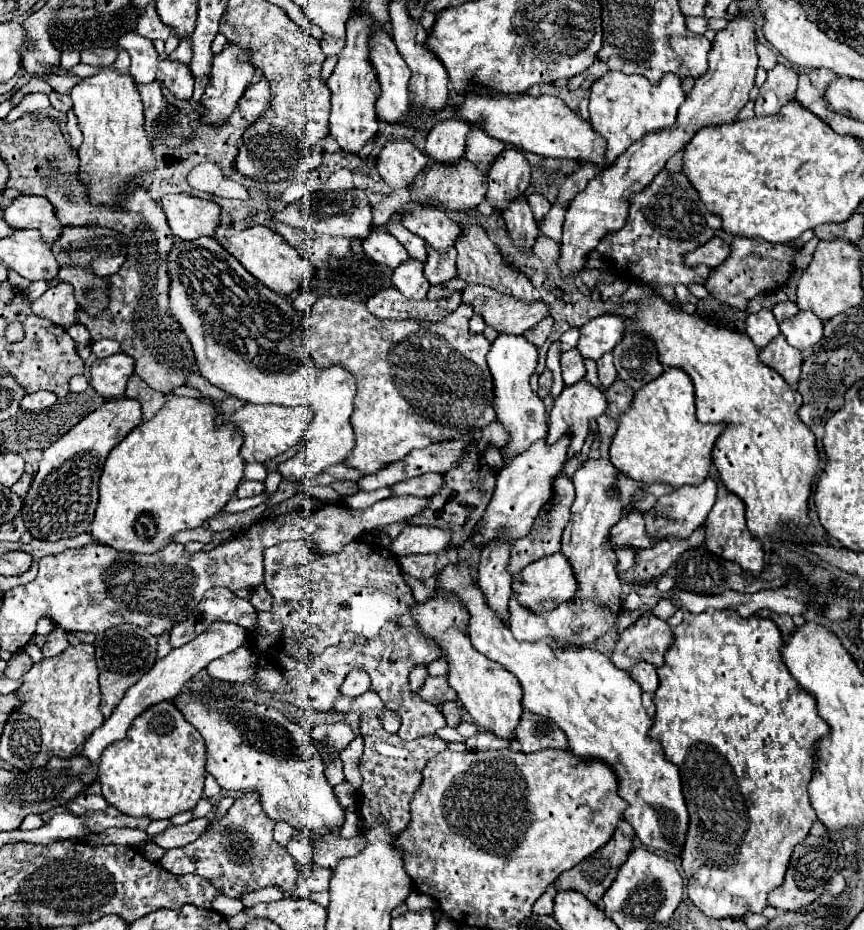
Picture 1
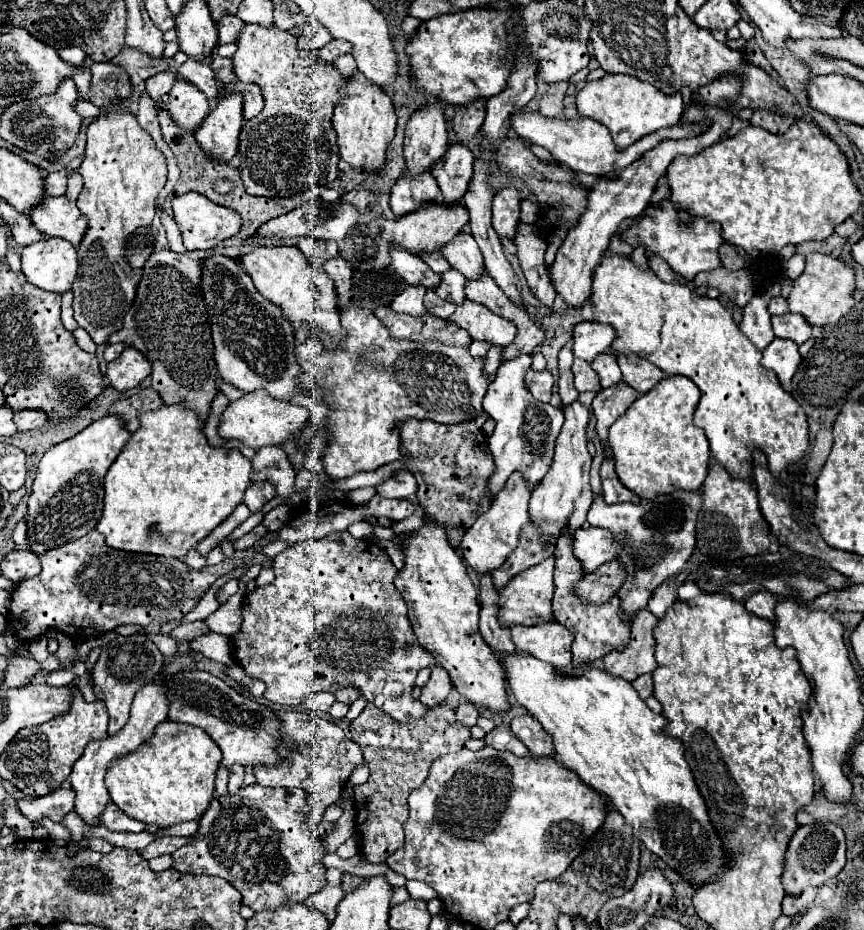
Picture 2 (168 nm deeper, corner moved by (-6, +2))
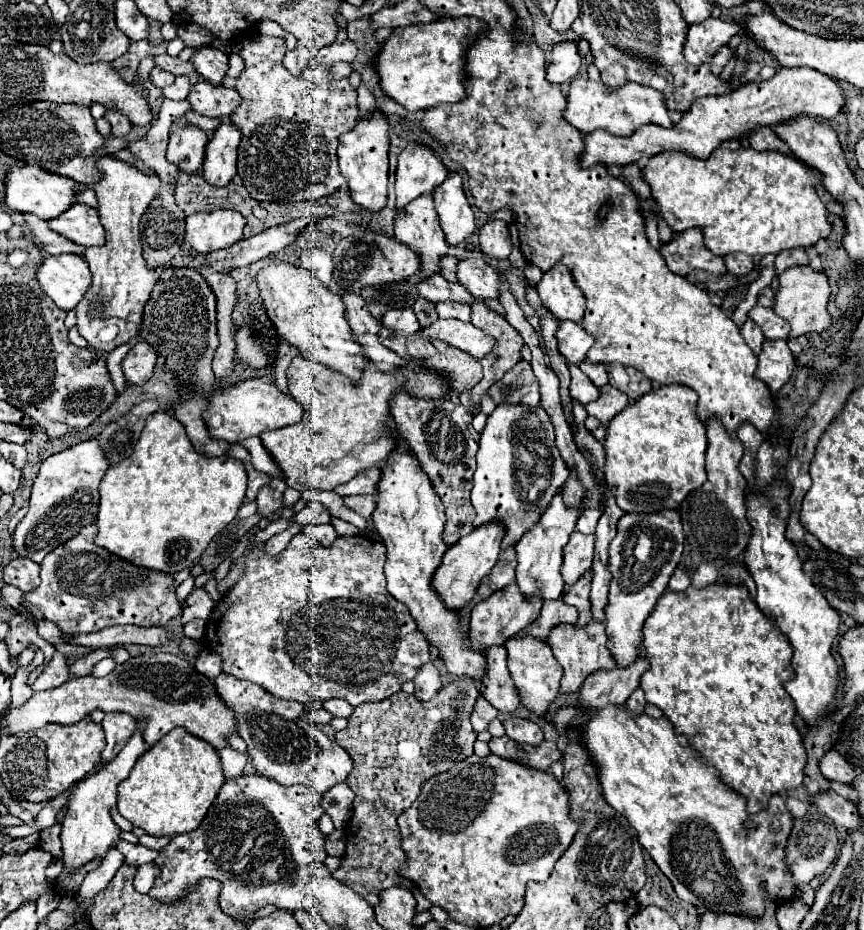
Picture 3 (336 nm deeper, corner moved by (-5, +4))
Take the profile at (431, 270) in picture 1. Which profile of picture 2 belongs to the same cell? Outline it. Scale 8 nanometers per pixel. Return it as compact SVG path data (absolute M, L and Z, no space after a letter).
M454 268L446 270L440 274L442 276L442 284L438 284L436 288L436 294L444 300L450 300L454 304L462 304L464 302L464 284L466 284L466 278L460 274L460 272L454 272Z

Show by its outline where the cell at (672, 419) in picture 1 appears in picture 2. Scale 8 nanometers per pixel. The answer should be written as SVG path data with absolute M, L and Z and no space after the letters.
M666 376L650 392L634 400L634 404L626 410L626 414L610 426L608 442L614 454L616 474L622 480L622 484L626 484L644 500L652 500L660 494L670 494L674 490L698 490L704 484L710 466L710 444L706 434L700 428L696 428L692 422L698 400L700 400L700 390L690 378Z

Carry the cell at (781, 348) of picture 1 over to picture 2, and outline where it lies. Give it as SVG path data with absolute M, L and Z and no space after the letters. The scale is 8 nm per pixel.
M774 338L762 356L762 366L774 370L782 384L790 384L800 364L802 364L802 356L798 352L798 344L794 344L792 340Z

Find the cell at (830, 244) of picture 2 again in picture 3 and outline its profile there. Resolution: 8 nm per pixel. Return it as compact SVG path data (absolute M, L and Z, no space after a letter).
M793 248L793 250L785 250L781 254L775 256L775 274L783 274L787 268L793 266L805 266L807 264L807 254L803 248Z

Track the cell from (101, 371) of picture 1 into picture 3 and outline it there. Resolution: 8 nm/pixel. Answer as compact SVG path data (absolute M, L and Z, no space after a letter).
M139 340L123 360L123 374L129 384L145 384L155 370L157 350L145 340Z

